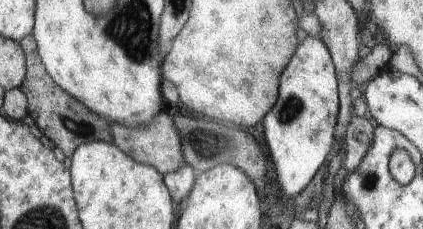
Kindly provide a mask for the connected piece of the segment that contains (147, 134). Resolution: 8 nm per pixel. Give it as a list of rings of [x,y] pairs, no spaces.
[[[168,109],[159,111],[149,123],[140,128],[127,128],[120,124],[108,122],[112,136],[112,143],[124,152],[131,160],[153,167],[162,176],[172,173],[183,165],[182,148],[180,147],[180,136],[174,125],[171,112]]]

